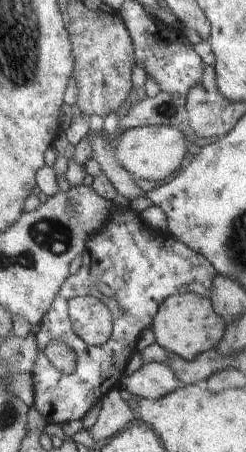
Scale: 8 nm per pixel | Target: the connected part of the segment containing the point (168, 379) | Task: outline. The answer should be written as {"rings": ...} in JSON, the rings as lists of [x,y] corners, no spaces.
{"rings":[[[143,364],[131,375],[122,377],[120,385],[125,395],[158,400],[182,388],[184,383],[167,364]]]}

